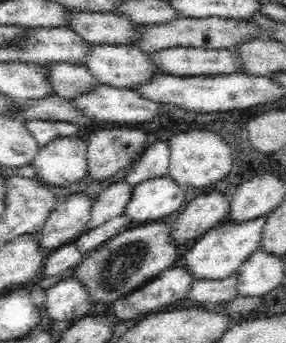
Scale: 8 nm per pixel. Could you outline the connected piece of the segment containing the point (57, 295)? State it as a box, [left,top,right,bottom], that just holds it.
[45,277,89,322]

